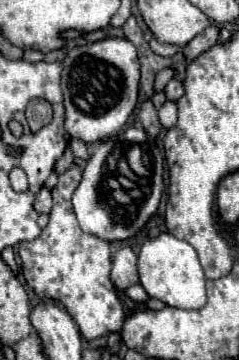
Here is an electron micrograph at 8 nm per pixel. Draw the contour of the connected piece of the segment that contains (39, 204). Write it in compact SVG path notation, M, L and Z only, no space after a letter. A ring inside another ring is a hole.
M43 188L43 190L37 194L37 198L35 198L35 210L37 210L39 214L49 214L49 212L51 212L51 206L53 206L53 202L51 202L51 192L49 192L47 188Z

